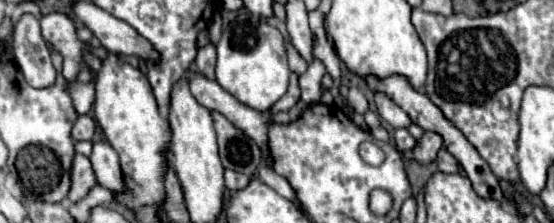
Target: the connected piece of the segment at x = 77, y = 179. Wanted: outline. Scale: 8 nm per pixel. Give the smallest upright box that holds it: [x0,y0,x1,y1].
[68,154,96,202]

